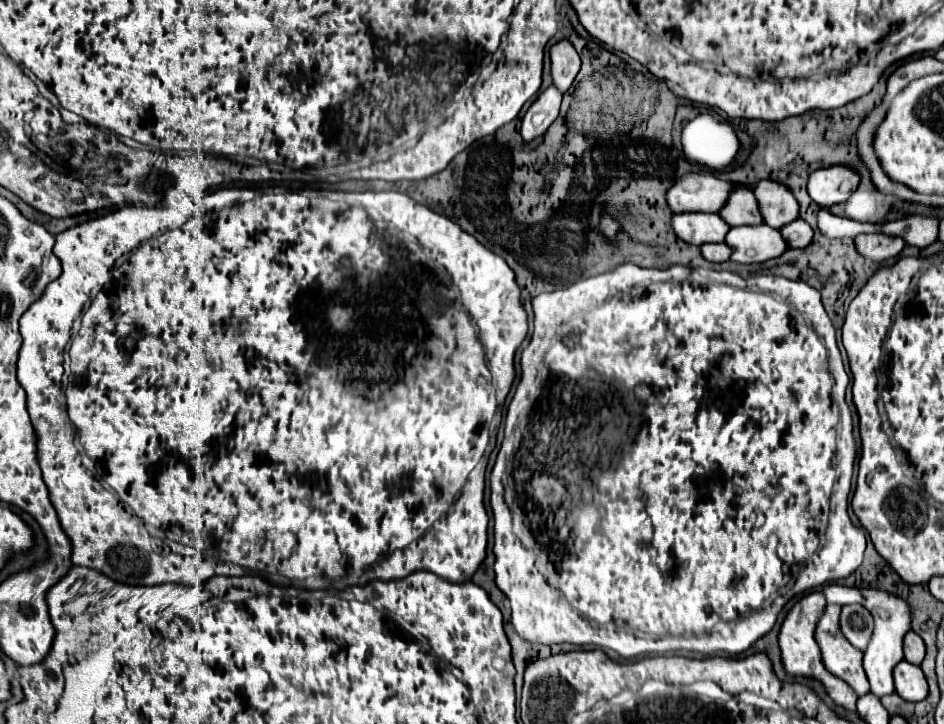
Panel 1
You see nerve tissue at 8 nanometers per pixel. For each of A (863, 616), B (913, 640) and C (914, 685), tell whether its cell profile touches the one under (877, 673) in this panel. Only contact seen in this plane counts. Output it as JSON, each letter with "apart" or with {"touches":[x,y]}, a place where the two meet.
{"A":{"touches":[872,617]},"B":{"touches":[903,644]},"C":{"touches":[893,677]}}

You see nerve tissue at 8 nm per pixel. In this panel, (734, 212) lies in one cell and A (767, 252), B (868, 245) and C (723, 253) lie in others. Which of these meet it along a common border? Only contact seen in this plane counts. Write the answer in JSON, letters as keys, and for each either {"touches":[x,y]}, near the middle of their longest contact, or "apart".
{"A":{"touches":[746,225]},"B":"apart","C":"apart"}

